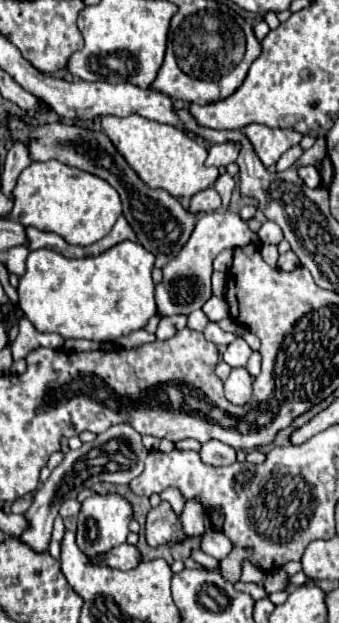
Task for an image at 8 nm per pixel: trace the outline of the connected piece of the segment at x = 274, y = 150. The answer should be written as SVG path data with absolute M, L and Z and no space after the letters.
M249 124L243 128L243 134L253 144L259 160L265 168L273 166L291 146L297 146L301 142L301 134L295 130L273 130L261 124Z

